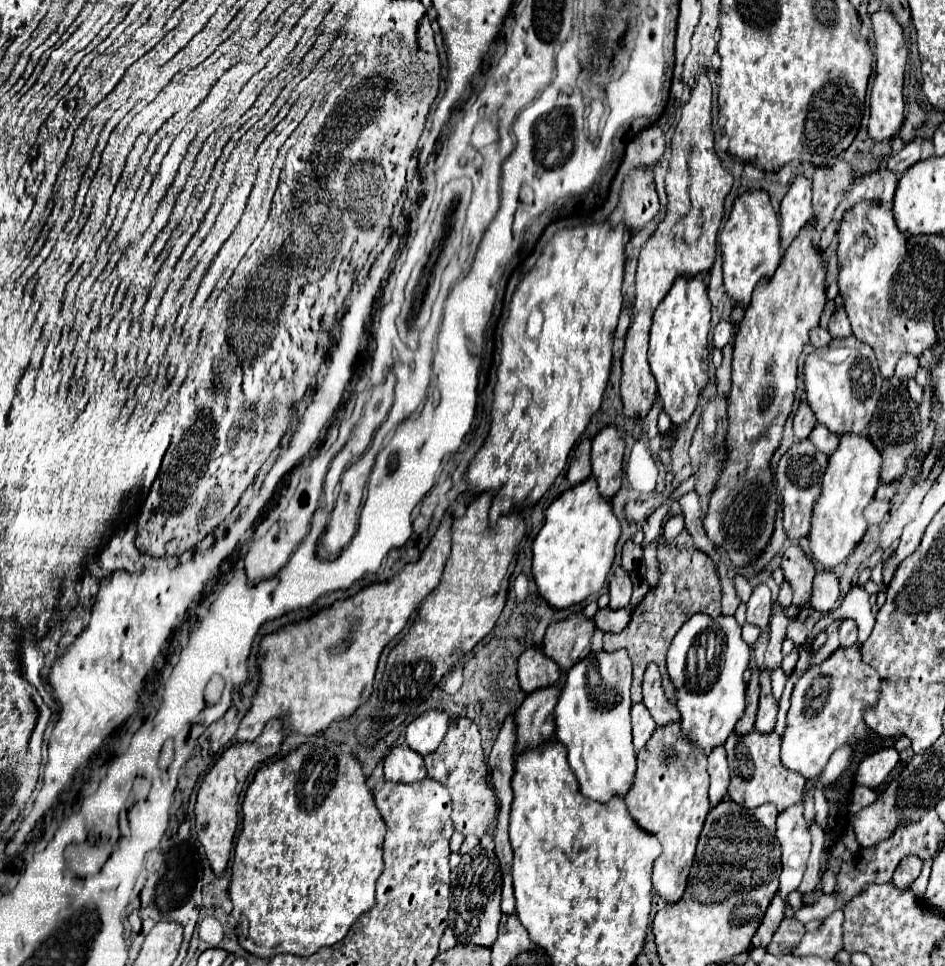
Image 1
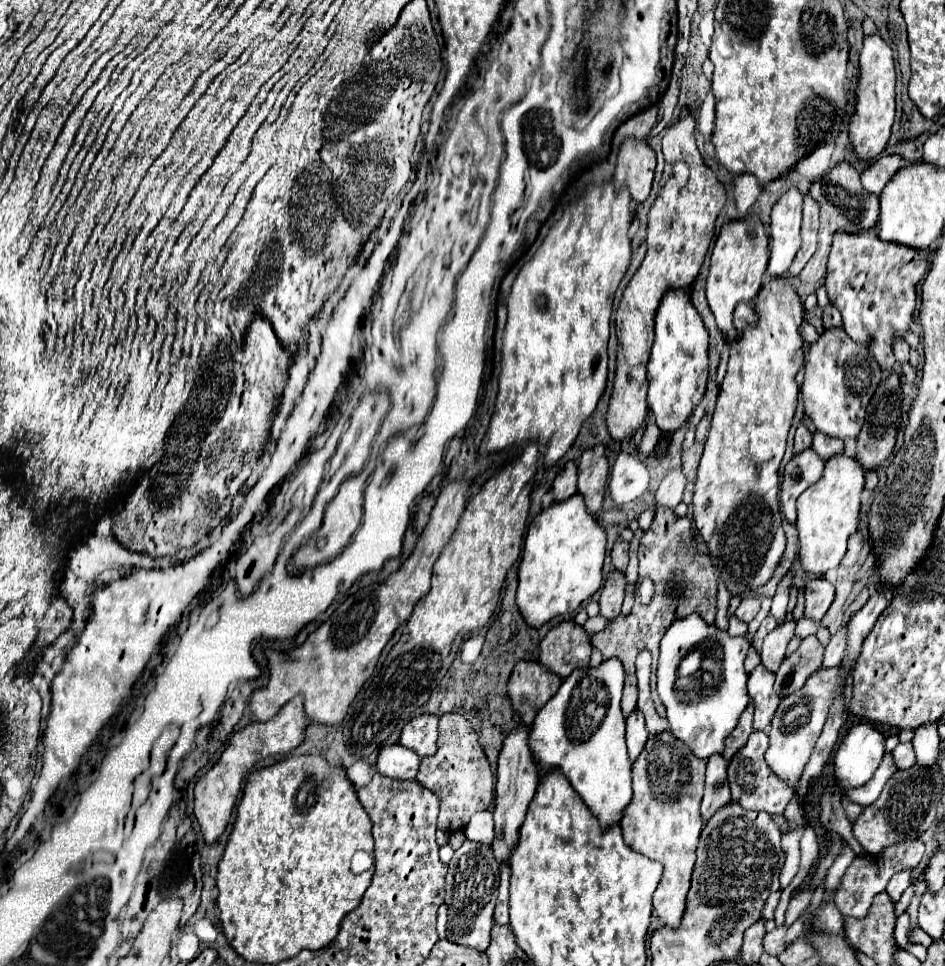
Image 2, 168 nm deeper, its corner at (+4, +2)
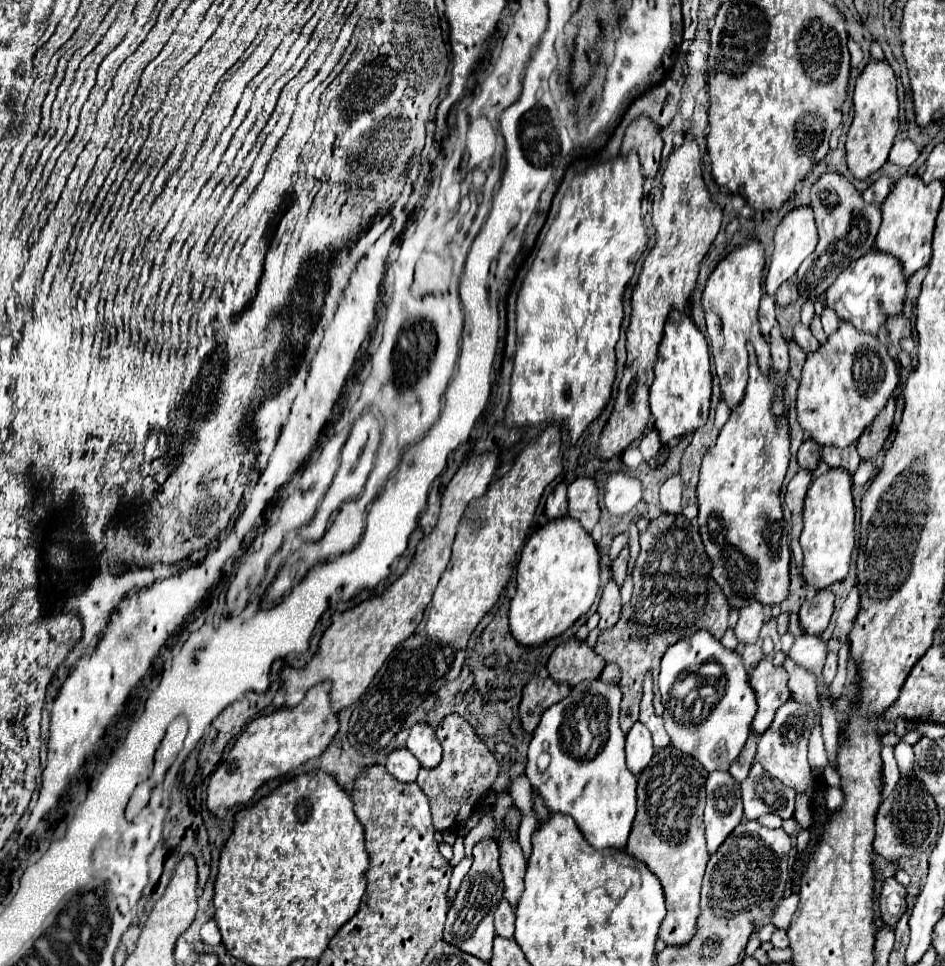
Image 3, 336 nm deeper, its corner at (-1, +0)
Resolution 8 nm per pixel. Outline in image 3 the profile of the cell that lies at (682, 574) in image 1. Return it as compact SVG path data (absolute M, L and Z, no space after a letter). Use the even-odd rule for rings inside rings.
M660 514L650 522L648 530L640 534L640 556L634 566L634 594L632 602L624 606L616 626L600 632L594 646L606 662L616 662L622 678L624 694L620 710L620 728L628 728L638 720L638 704L642 700L642 680L648 670L658 672L656 664L666 648L674 642L692 636L698 630L708 630L716 640L728 628L728 602L722 588L712 580L712 562L706 556L698 530L684 516Z

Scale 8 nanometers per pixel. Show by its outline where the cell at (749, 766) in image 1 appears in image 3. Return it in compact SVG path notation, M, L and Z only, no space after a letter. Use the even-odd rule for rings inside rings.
M754 760L748 778L740 784L744 816L760 818L762 814L778 814L782 820L792 818L794 814L794 790L786 788L776 778L770 778L762 764Z

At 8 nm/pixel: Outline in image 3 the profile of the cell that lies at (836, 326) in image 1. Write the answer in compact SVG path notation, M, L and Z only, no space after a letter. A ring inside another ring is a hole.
M826 306L824 312L822 312L822 326L824 326L824 332L826 332L826 334L832 334L832 332L838 330L840 324L842 324L842 320L836 316L836 312Z

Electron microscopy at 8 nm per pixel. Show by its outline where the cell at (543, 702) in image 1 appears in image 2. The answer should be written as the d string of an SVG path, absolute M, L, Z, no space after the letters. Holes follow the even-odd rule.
M517 728L511 732L503 744L503 750L499 754L499 764L497 764L497 786L495 786L495 838L491 842L491 850L501 864L509 864L511 854L519 842L519 828L525 820L527 806L533 800L533 794L539 784L539 770L533 760L533 754L529 752L527 746L529 738L529 728Z

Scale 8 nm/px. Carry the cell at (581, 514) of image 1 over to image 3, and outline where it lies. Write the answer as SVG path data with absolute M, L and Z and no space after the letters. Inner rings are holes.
M570 516L538 528L522 548L516 566L516 596L510 604L510 632L526 646L542 644L584 616L600 590L600 550Z

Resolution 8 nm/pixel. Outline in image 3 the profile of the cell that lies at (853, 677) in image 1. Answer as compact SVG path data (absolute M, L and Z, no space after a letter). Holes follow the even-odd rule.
M792 698L790 702L786 702L786 706L782 706L782 710L778 710L774 722L770 724L770 730L766 730L766 734L762 734L758 740L756 760L762 762L762 766L774 778L778 778L786 786L790 786L796 794L804 794L814 784L814 776L812 776L810 764L806 760L808 738L810 738L810 732L814 728L814 722L816 722L814 710L808 704L796 702Z

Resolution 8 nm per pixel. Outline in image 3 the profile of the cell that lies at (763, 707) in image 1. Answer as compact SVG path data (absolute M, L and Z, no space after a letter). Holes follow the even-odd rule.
M762 660L750 674L750 686L756 692L758 712L752 722L752 730L762 736L774 720L776 710L790 700L788 674L782 666L774 666L770 660Z

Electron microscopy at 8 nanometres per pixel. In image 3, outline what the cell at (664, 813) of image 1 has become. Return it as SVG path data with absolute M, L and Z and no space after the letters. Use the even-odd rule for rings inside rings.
M666 746L654 752L650 766L638 776L638 814L626 844L626 852L646 862L646 866L658 876L666 894L668 914L660 926L660 938L668 946L680 946L690 942L696 932L696 918L700 912L700 882L708 862L708 850L704 840L704 784L708 772L690 758Z

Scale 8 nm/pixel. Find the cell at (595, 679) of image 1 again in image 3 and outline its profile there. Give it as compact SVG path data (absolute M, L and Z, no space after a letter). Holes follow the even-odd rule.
M600 678L594 682L580 682L574 686L562 702L550 706L542 718L538 728L532 734L532 742L528 748L528 766L526 776L538 796L546 802L546 808L552 812L560 812L572 816L582 830L584 838L596 848L624 848L632 820L636 814L636 776L630 774L626 766L624 740L626 734L620 730L620 702L622 690L618 682L602 682Z

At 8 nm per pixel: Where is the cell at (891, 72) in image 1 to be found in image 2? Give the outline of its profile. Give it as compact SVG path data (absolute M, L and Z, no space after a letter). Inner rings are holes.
M867 36L863 50L859 54L859 82L855 90L855 112L849 118L849 140L853 144L855 156L859 160L877 158L891 136L891 126L895 120L895 64L893 50L879 36Z

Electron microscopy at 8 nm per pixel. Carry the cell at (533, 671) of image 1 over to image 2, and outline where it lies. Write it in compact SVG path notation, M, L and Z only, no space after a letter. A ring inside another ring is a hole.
M517 662L509 680L509 696L513 710L521 716L523 724L531 724L545 702L557 694L561 678L549 672L539 662Z

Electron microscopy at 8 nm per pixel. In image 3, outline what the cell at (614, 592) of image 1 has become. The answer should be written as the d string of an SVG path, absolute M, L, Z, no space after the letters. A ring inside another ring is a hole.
M610 580L602 592L600 604L598 604L598 614L600 614L600 624L598 628L610 628L620 620L622 614L622 602L620 602L620 586Z

